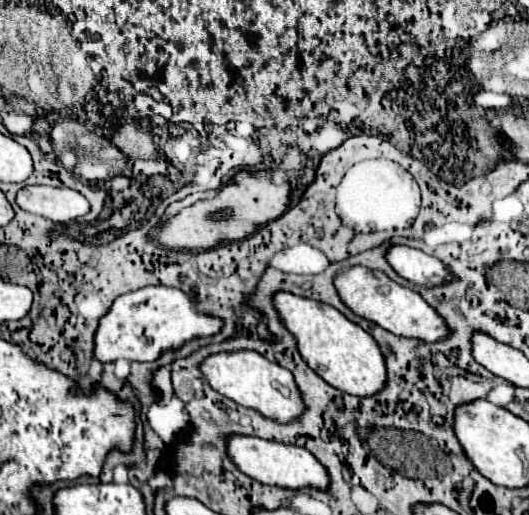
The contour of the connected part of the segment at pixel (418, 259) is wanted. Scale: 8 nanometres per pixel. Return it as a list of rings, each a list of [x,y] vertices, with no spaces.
[[[392,244],[386,250],[386,260],[398,276],[402,276],[418,286],[432,288],[432,286],[440,286],[452,278],[440,260],[424,254],[422,250],[404,246],[404,244]]]

